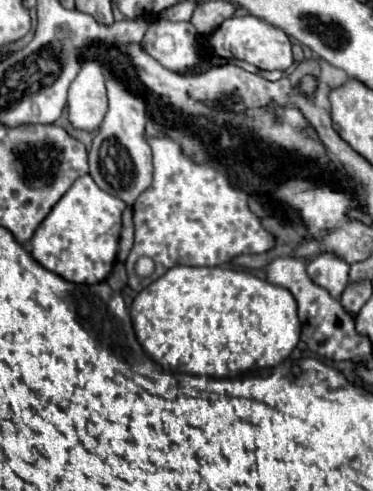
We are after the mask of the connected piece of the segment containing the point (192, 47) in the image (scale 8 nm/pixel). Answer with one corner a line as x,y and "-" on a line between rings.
160,19
148,27
142,47
162,67
182,73
200,61
198,37
200,35
192,23

